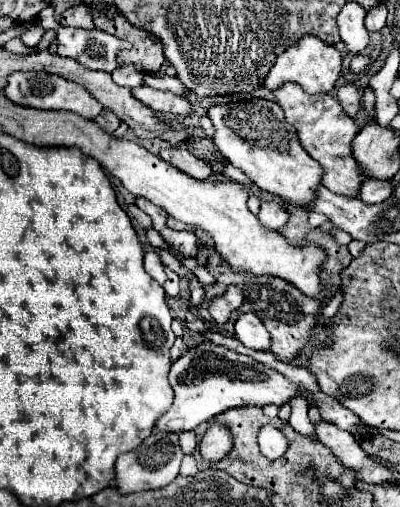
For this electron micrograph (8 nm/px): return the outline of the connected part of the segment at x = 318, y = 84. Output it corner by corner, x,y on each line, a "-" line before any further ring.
305,35
303,39
299,39
295,45
291,45
287,49
287,53
281,53
277,57
277,63
273,65
273,69
269,71
267,79
265,79
265,89
275,91
279,89
279,85
283,83
297,83
301,85
309,95
315,93
329,93
335,87
335,81
339,79
341,73
341,53
333,47
323,43
319,37
313,35

